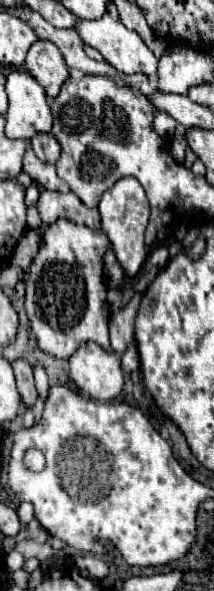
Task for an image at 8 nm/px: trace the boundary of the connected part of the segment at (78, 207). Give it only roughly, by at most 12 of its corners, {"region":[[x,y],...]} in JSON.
{"region":[[43,191],[37,203],[43,225],[69,219],[101,231],[101,215],[77,195]]}

